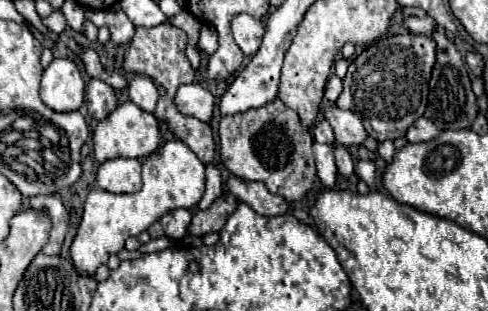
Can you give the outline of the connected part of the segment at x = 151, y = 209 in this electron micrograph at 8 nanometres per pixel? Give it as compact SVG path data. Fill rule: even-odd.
M167 141L149 155L143 163L143 187L131 195L117 195L109 191L91 189L85 199L83 219L71 243L71 263L83 277L93 277L99 265L105 265L109 255L119 253L127 237L137 237L161 215L173 209L195 209L195 203L205 191L205 165L183 141Z

